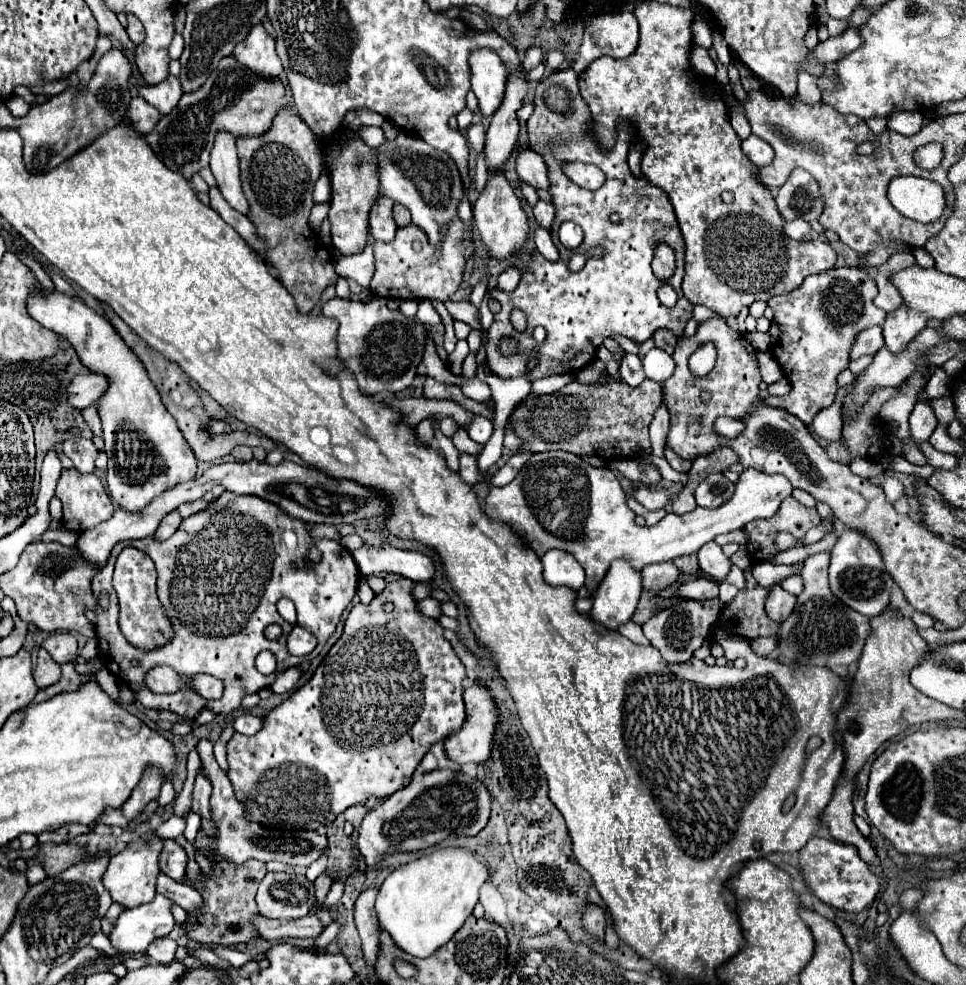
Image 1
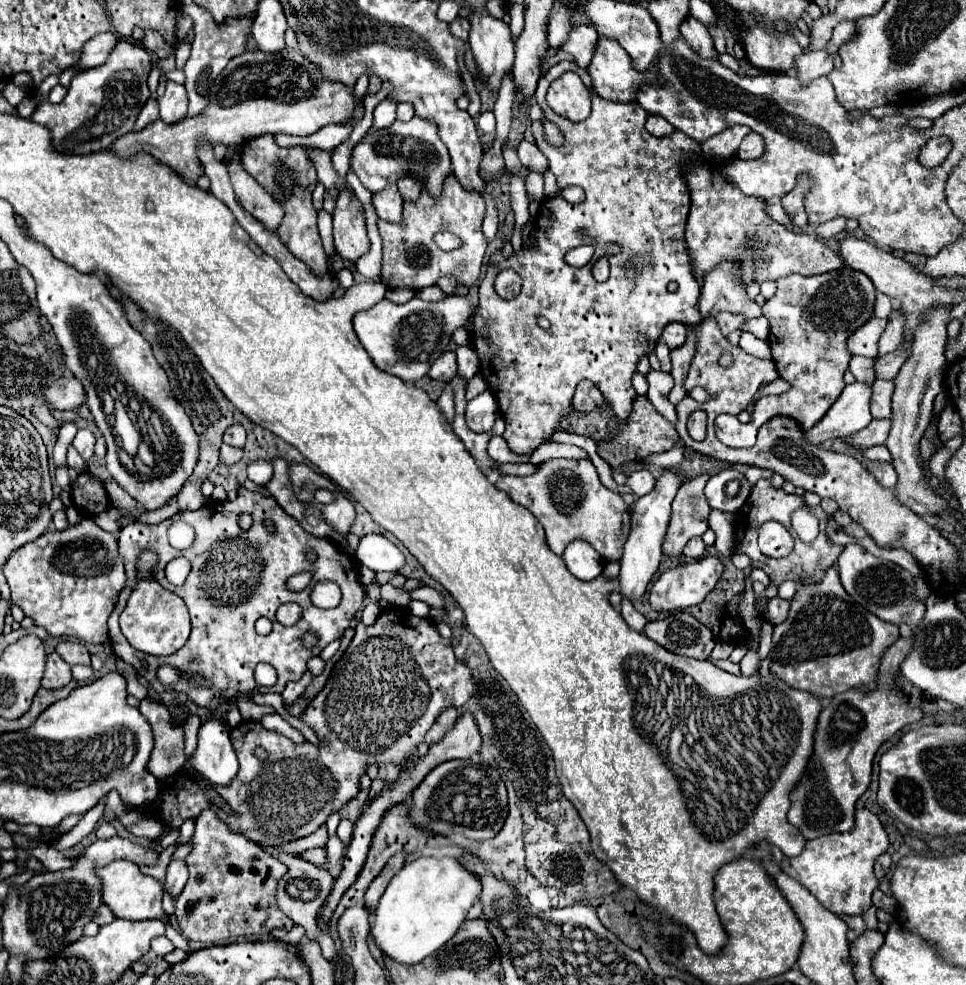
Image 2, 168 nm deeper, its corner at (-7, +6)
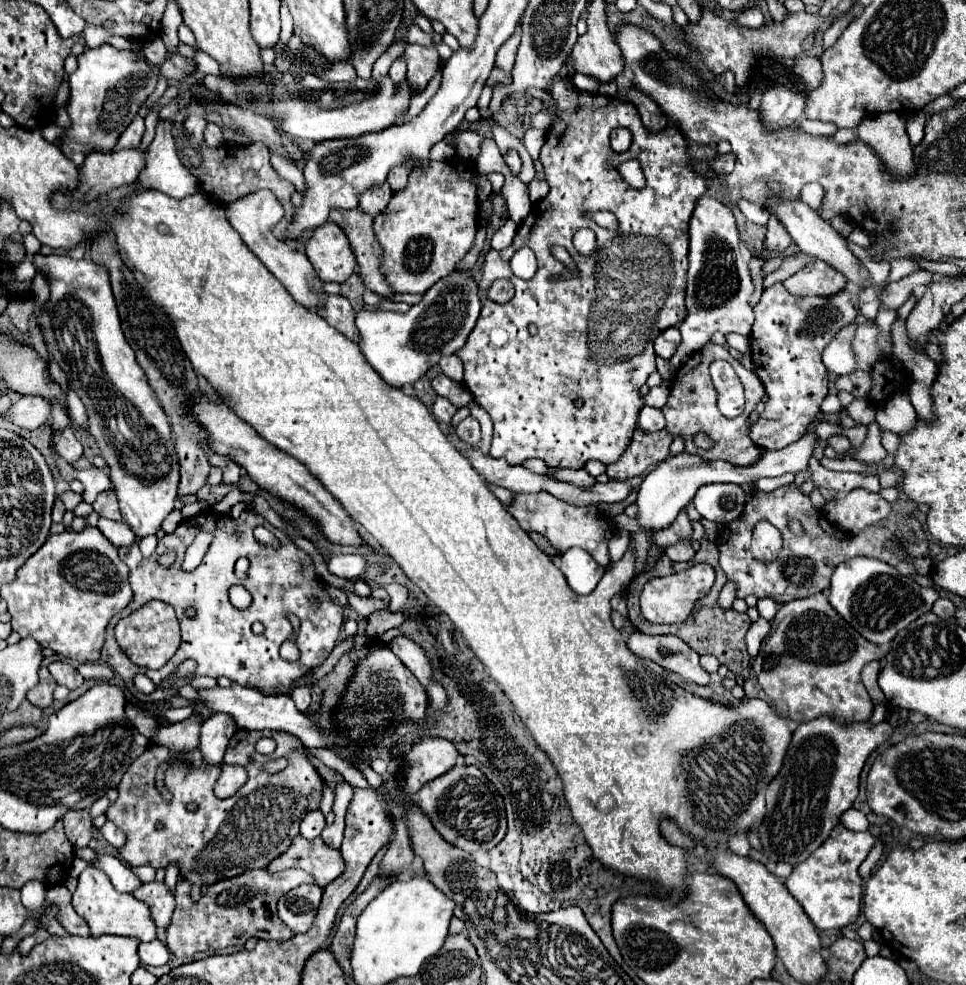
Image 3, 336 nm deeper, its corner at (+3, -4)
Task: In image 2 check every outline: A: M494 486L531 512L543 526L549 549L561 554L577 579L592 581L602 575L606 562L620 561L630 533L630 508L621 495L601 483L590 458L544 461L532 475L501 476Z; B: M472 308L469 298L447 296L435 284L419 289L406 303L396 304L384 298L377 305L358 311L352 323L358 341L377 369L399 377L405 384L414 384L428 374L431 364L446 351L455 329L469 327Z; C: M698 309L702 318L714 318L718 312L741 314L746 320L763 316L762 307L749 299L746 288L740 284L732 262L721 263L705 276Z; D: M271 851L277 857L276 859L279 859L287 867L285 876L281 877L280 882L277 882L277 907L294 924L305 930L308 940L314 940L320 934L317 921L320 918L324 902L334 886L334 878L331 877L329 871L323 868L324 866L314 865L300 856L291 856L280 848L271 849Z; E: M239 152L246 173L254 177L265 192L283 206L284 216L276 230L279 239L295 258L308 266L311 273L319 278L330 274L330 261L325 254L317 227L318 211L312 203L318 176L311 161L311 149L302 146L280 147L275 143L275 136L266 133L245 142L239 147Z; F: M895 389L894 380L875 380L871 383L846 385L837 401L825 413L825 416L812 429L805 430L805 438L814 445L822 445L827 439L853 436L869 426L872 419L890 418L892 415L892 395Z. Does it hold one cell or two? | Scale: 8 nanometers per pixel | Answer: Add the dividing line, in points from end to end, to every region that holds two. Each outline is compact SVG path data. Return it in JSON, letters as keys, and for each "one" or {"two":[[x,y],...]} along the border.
{"A":{"two":[[561,553],[573,540],[582,539],[605,562]]},"B":{"two":[[414,296],[430,302],[447,296]]},"C":"one","D":"one","E":"one","F":{"two":[[872,385],[869,410],[873,418]]}}

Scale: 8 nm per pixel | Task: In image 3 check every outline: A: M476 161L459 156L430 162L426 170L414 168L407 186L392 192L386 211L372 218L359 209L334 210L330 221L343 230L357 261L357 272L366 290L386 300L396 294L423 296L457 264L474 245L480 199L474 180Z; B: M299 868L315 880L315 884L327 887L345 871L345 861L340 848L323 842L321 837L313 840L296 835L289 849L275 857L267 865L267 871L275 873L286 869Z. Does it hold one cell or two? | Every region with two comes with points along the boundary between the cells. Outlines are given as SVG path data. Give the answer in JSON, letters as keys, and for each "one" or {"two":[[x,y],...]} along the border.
{"A":{"two":[[374,218],[372,228],[382,249],[380,268],[385,275],[386,281],[396,293]]},"B":"one"}

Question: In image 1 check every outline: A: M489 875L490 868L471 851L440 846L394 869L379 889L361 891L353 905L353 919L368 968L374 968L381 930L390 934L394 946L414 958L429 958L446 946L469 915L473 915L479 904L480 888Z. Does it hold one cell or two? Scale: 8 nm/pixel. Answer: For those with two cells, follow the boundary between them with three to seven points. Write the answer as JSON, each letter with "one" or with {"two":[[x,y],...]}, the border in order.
{"A":{"two":[[379,889],[375,896],[373,909],[378,926],[381,929]]}}

